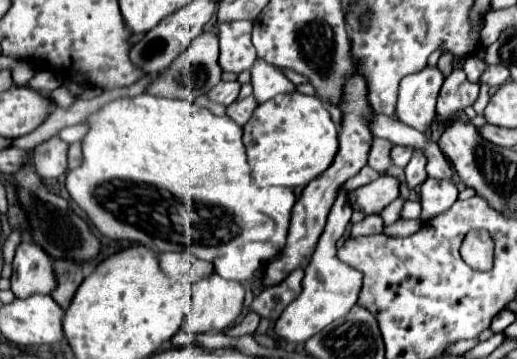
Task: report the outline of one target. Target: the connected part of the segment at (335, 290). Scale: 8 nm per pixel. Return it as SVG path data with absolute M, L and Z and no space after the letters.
M345 188L339 190L333 208L329 212L327 224L325 224L325 232L319 238L319 244L311 256L309 266L305 268L305 278L303 278L303 290L301 294L283 310L283 314L279 316L277 324L275 324L275 332L289 340L289 342L305 342L311 336L315 336L317 332L321 332L325 326L329 326L333 320L345 316L349 312L349 308L353 304L357 304L359 298L359 290L361 290L361 282L363 282L363 274L351 266L347 266L345 262L341 262L337 258L337 240L343 236L349 220L351 220L351 206L349 206L349 192Z

